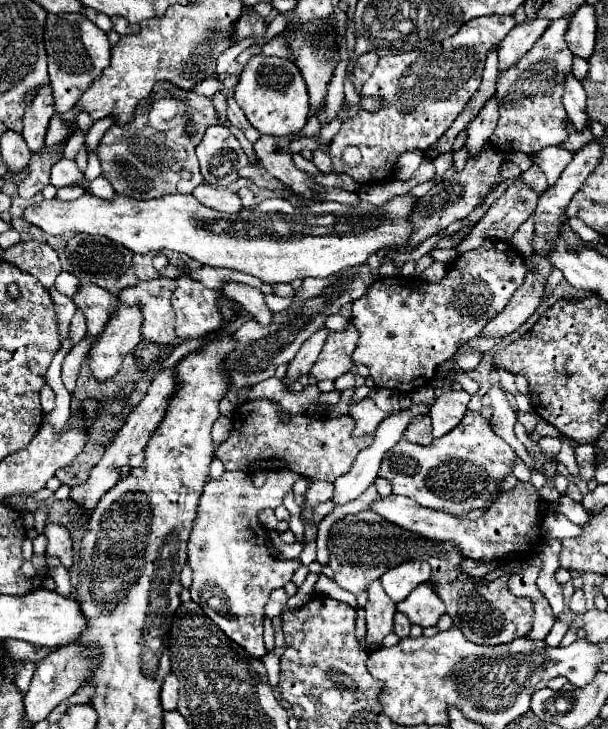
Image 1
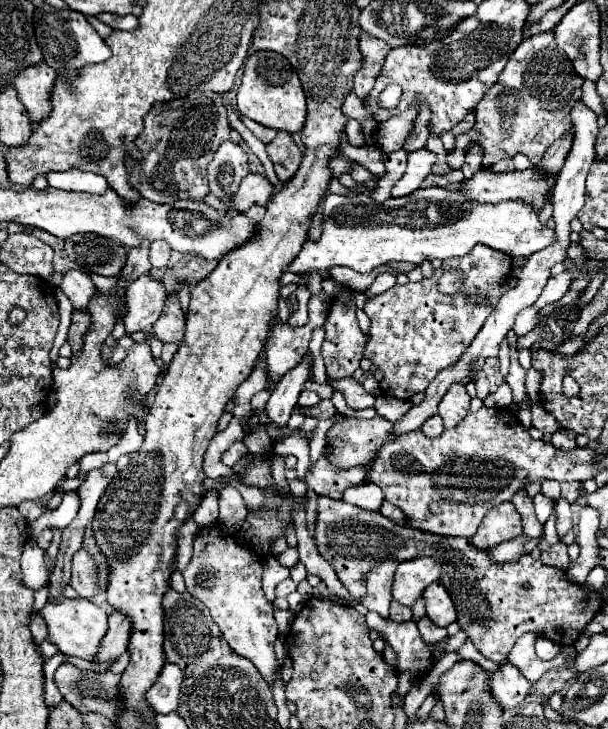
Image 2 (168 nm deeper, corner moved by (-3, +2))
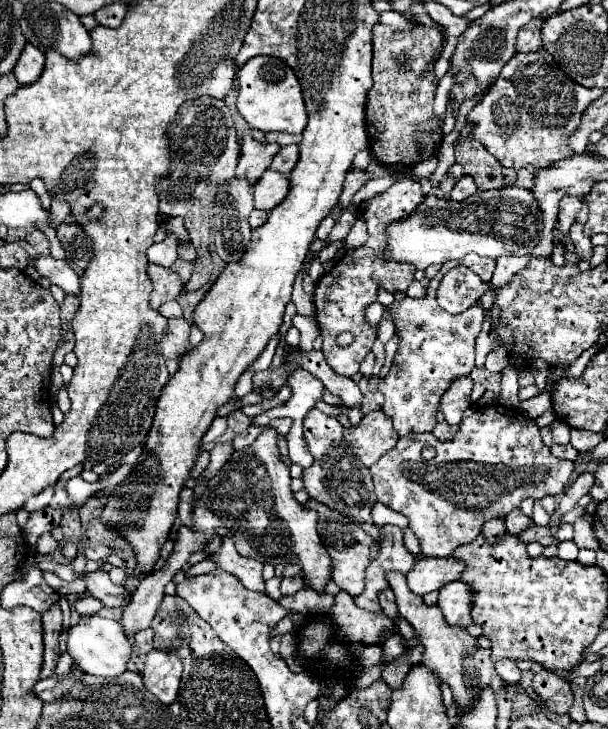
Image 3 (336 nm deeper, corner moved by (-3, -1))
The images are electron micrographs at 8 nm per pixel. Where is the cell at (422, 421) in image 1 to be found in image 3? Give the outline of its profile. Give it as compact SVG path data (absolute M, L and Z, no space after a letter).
M438 422L436 424L436 428L432 430L432 434L438 438L438 440L452 440L452 436L456 434L456 430L458 430L458 426L450 426L450 424L446 424L446 422Z

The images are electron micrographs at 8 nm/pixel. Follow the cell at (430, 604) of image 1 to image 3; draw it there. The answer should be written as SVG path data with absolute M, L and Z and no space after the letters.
M448 582L438 592L440 592L438 608L442 610L446 622L450 626L464 626L464 628L470 626L472 624L470 586L466 586L464 582Z

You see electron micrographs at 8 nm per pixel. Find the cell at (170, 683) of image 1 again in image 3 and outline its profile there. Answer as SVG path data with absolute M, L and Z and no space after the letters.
M152 650L144 664L144 684L162 704L172 704L178 696L182 664L174 652Z

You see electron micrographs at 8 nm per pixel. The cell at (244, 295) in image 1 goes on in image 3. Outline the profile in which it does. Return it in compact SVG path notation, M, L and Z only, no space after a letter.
M292 370L286 378L286 386L292 388L292 396L282 406L276 406L262 416L252 418L252 422L262 422L262 418L282 418L288 416L294 420L294 424L302 424L304 416L314 408L318 400L322 400L324 386L320 380L316 380L308 370Z

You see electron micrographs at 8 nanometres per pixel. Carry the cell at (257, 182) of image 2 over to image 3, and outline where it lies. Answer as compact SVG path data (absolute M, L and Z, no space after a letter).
M266 170L262 178L258 178L252 184L252 196L254 196L254 208L258 210L270 210L276 206L284 196L288 194L288 178L280 176L274 170Z

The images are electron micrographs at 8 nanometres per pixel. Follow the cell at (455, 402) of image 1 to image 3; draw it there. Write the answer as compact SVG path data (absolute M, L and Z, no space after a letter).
M468 376L456 378L452 386L444 392L440 400L440 410L446 416L448 424L460 424L464 418L464 410L470 406L470 392L472 392L472 380Z

